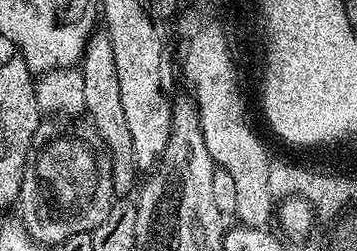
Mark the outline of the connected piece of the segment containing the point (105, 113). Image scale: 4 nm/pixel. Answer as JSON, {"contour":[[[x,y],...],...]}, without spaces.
{"contour":[[[106,30],[91,33],[84,46],[81,59],[81,71],[85,78],[85,112],[91,115],[91,124],[95,132],[104,140],[111,162],[111,187],[116,193],[127,194],[137,184],[135,175],[135,155],[131,149],[129,125],[125,123],[125,109],[121,106],[121,86],[117,82],[117,62],[113,62],[113,42],[109,42]]]}

